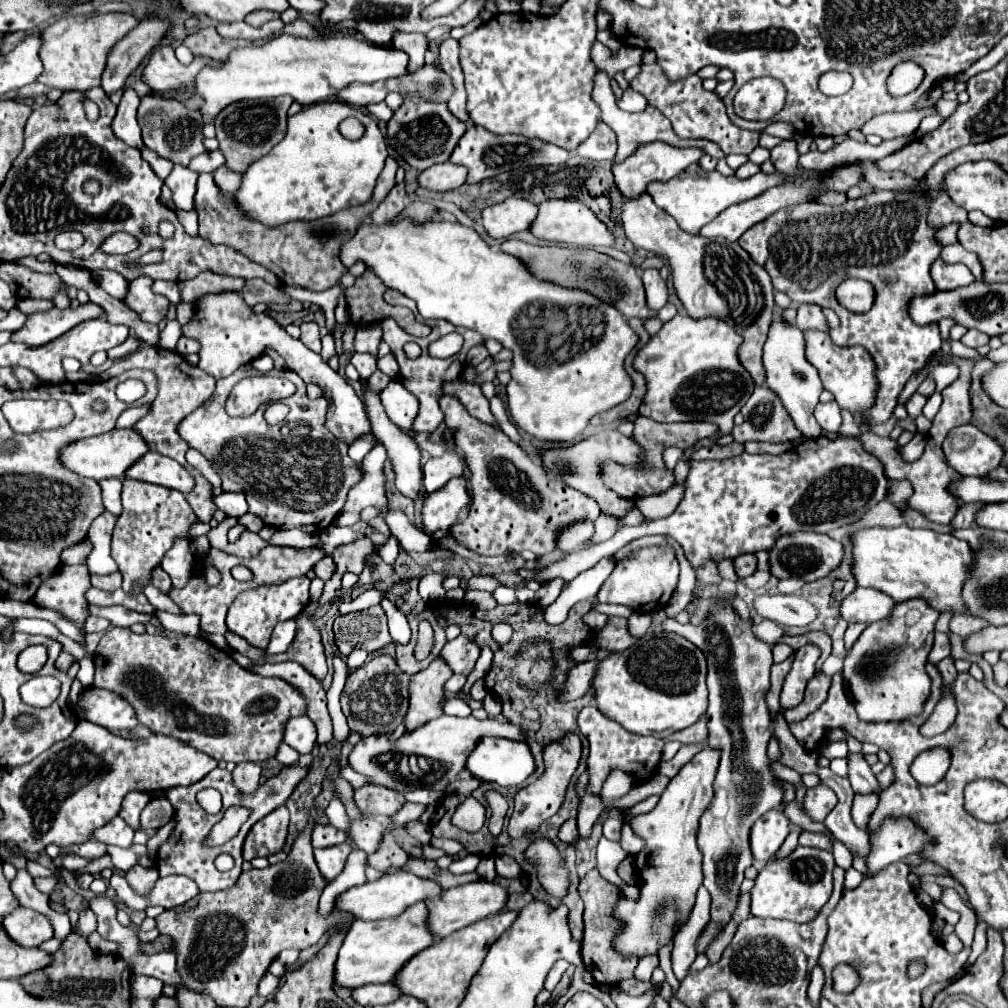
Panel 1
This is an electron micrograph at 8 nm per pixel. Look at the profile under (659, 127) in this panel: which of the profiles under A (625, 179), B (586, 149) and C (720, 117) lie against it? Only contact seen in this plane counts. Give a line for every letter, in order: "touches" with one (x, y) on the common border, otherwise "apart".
A: touches (664, 142)
B: touches (615, 135)
C: touches (681, 136)

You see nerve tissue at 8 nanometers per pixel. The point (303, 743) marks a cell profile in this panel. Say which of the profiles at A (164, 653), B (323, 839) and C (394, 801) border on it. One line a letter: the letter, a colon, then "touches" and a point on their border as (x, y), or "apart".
A: touches (286, 723)
B: apart
C: apart

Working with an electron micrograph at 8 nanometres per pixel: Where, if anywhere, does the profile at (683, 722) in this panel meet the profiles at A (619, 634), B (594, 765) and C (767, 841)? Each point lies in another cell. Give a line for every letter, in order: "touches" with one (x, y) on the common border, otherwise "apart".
A: touches (624, 649)
B: touches (613, 718)
C: apart

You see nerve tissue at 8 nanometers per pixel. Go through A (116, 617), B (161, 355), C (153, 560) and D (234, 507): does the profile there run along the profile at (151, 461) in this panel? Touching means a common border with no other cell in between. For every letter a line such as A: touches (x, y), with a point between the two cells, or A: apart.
A: apart
B: touches (172, 458)
C: touches (156, 484)
D: apart

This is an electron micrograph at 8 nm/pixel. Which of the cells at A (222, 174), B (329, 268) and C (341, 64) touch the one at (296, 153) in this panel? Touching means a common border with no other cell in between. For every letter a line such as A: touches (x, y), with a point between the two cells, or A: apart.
A: touches (240, 184)
B: touches (314, 219)
C: touches (319, 102)

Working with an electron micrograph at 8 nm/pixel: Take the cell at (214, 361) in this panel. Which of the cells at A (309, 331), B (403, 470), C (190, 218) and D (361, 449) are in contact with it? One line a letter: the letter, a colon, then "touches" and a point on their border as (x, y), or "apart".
A: touches (308, 347)
B: touches (369, 422)
C: apart
D: touches (359, 437)

